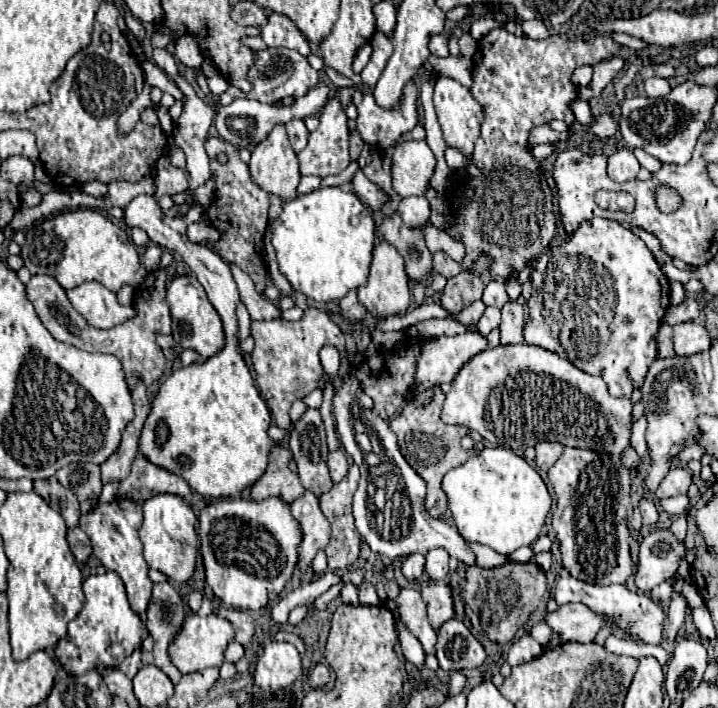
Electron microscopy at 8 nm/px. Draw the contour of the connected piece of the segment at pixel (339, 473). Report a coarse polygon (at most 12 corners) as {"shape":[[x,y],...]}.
{"shape":[[343,449],[329,453],[329,471],[333,483],[339,483],[349,469]]}

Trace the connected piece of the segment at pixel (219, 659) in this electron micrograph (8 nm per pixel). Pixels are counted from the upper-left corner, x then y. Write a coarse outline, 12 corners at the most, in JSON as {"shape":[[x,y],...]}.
{"shape":[[215,613],[185,619],[171,645],[181,673],[221,667],[233,625]]}

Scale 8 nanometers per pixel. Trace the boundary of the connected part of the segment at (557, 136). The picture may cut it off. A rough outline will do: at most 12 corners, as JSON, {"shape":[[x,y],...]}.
{"shape":[[539,125],[529,133],[527,145],[567,141],[569,131],[557,133],[547,125]]}

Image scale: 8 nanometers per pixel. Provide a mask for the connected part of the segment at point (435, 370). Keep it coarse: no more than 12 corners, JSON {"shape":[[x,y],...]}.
{"shape":[[481,333],[417,341],[415,393],[449,383],[477,353]]}

